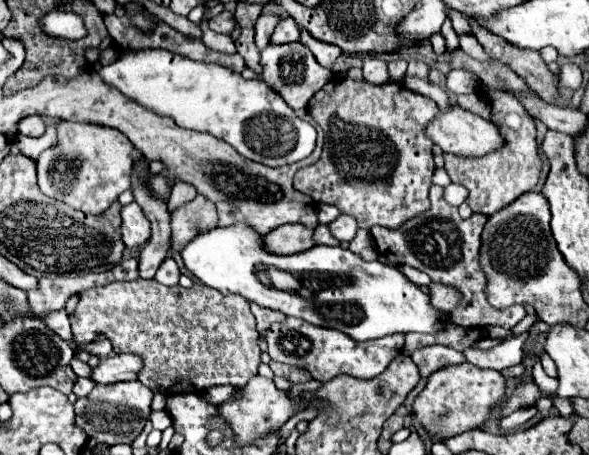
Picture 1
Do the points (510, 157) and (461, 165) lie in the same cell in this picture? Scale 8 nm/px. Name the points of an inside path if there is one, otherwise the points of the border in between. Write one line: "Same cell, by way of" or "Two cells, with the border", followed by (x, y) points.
Same cell, by way of (485, 162)

